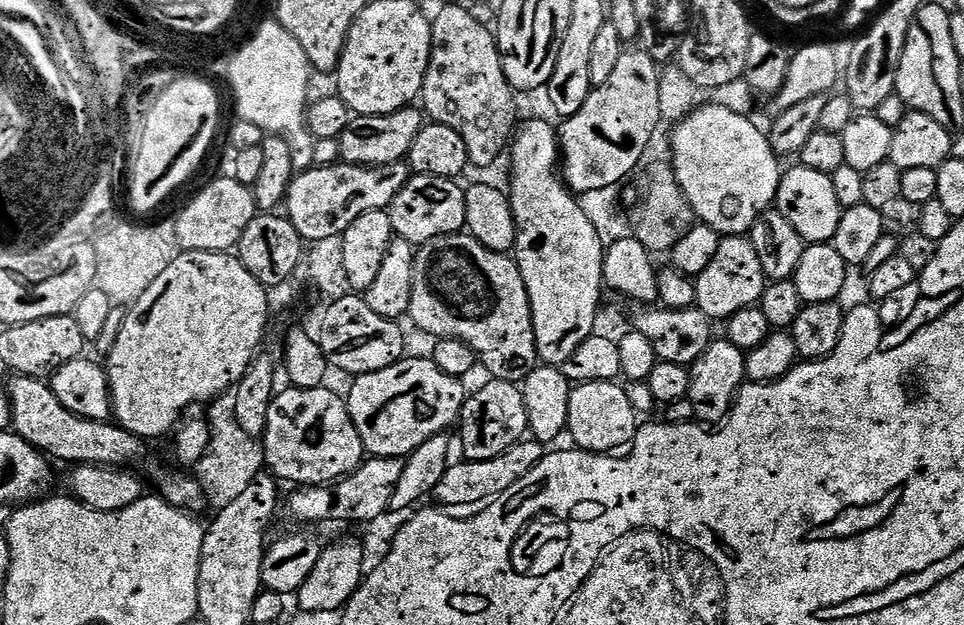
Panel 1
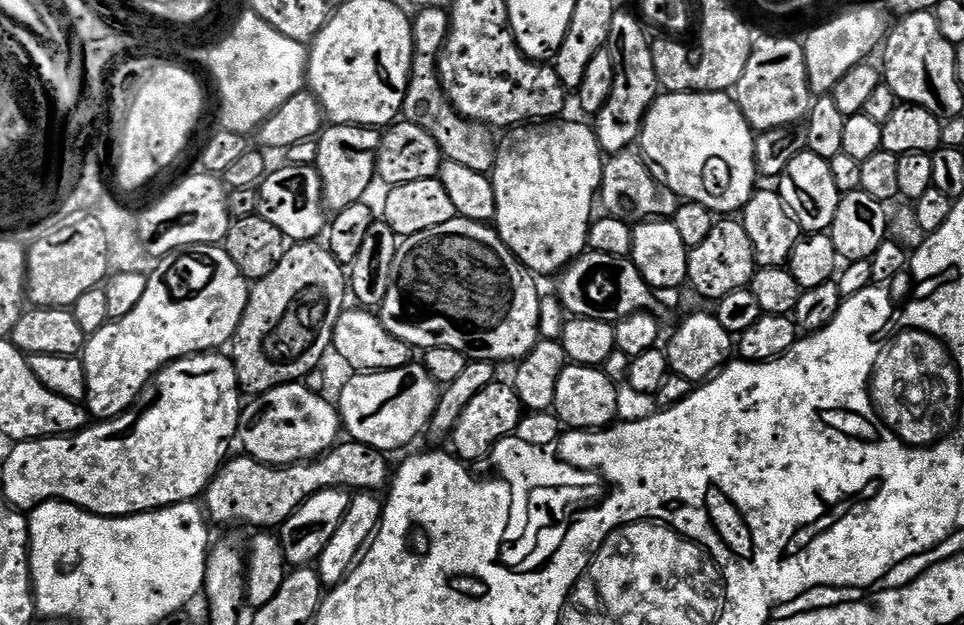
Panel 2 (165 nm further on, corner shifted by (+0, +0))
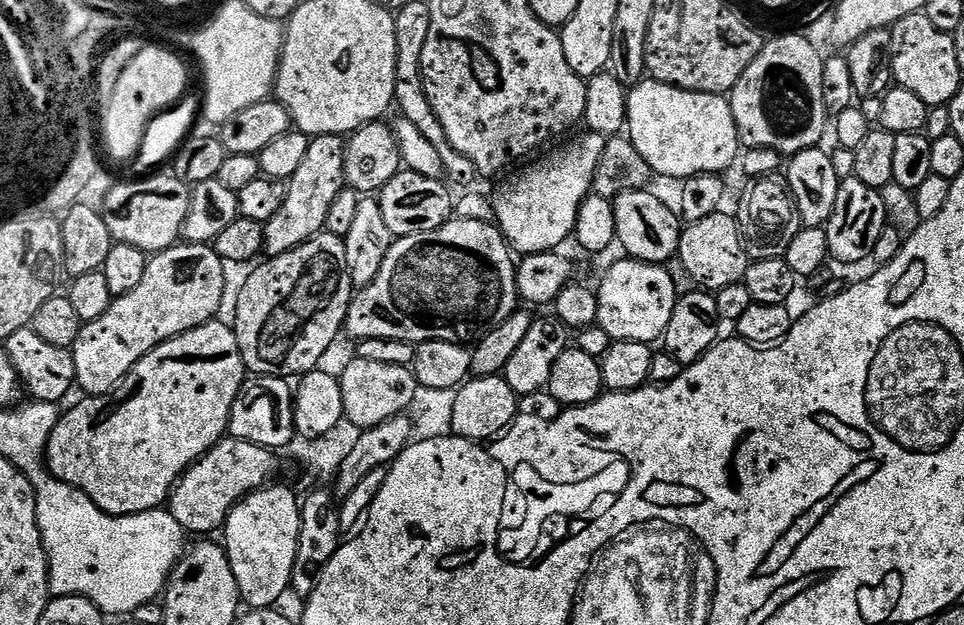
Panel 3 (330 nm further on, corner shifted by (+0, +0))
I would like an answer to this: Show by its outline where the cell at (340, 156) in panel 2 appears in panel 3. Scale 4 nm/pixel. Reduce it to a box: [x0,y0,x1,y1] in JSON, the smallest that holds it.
[264,136,344,257]

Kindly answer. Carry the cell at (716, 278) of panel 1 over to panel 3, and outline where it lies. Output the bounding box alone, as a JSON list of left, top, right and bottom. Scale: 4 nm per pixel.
[678,212,750,290]

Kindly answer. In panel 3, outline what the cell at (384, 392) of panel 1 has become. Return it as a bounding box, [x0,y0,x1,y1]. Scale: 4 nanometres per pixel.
[338,358,417,429]

